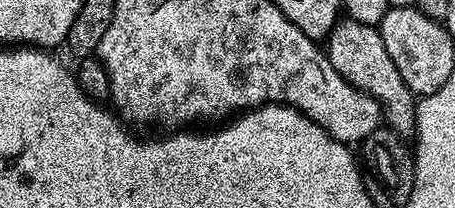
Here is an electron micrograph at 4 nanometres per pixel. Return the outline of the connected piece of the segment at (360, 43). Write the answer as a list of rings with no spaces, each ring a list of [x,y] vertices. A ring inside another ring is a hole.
[[[343,17],[333,26],[325,40],[326,57],[345,79],[356,89],[372,95],[382,107],[386,126],[400,137],[412,136],[416,132],[417,108],[415,95],[410,91],[398,67],[384,46],[380,30],[373,25],[359,23]]]

